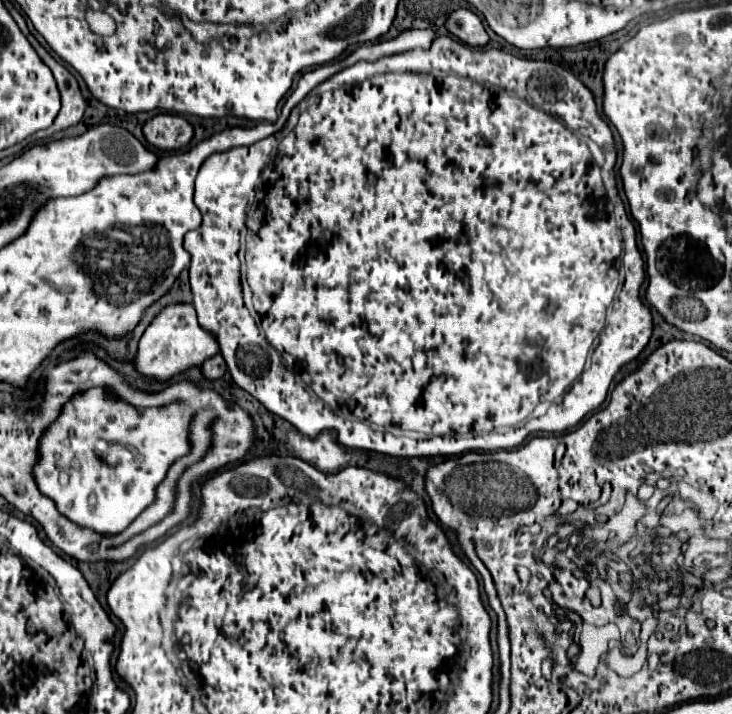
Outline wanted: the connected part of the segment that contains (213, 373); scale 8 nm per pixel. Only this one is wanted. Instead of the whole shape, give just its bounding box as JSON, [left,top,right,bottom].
[202,353,226,381]

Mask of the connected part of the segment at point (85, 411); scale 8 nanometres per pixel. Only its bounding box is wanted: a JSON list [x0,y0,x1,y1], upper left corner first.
[34,389,192,533]

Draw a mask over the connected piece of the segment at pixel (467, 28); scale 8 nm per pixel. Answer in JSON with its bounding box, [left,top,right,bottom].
[446,9,488,47]

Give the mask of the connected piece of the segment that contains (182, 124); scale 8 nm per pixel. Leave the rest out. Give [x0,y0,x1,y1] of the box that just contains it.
[142,113,194,151]

